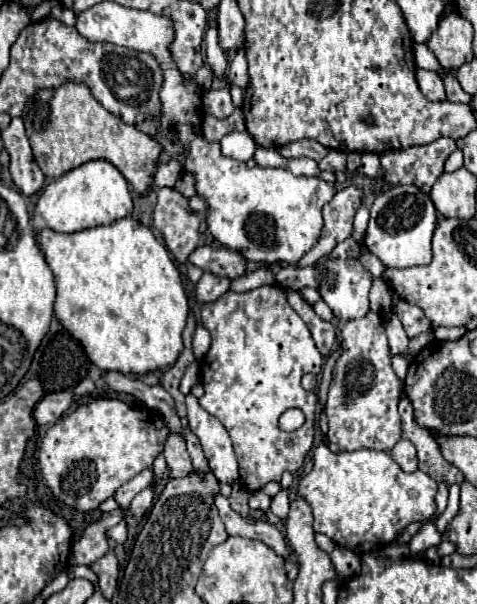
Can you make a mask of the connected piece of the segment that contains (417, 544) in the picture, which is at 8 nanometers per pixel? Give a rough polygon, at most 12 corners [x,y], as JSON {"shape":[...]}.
{"shape":[[436,524],[422,526],[410,542],[410,554],[420,556],[426,548],[442,542]]}

